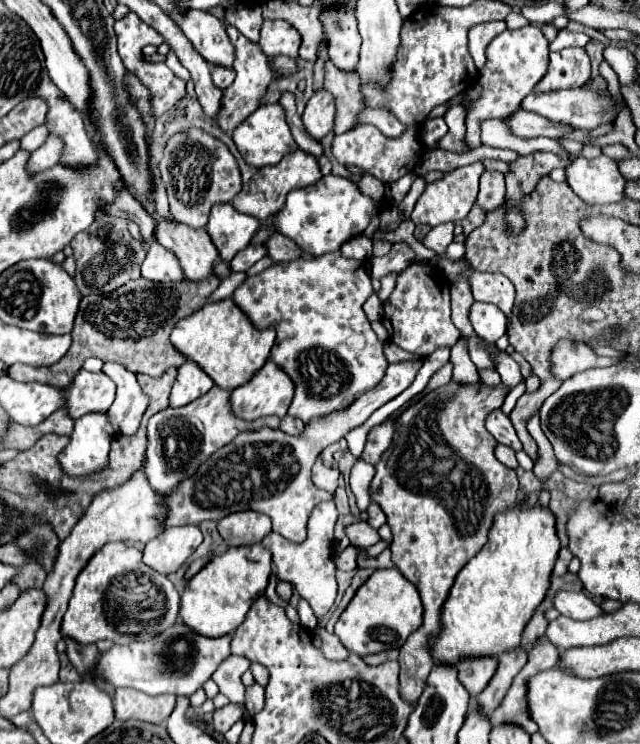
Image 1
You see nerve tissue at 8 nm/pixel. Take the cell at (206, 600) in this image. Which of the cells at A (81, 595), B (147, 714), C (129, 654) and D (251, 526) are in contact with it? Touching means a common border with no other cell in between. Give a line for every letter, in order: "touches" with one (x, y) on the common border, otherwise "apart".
A: touches (178, 607)
B: apart
C: touches (202, 634)
D: touches (243, 546)

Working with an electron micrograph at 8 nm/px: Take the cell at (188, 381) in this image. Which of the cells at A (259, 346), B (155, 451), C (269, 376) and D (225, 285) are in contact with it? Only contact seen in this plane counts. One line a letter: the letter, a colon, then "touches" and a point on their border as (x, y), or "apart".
A: touches (202, 370)
B: touches (192, 401)
C: apart
D: apart

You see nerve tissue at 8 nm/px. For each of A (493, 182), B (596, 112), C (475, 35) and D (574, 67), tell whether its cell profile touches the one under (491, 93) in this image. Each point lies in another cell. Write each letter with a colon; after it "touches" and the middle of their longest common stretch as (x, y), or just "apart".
A: apart
B: touches (524, 97)
C: touches (488, 45)
D: touches (545, 72)

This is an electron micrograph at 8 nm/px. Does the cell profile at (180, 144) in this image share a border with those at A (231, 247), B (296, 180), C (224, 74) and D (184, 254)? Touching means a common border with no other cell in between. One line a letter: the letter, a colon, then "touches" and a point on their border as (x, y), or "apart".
A: touches (212, 207)
B: touches (238, 193)
C: apart
D: touches (188, 225)

